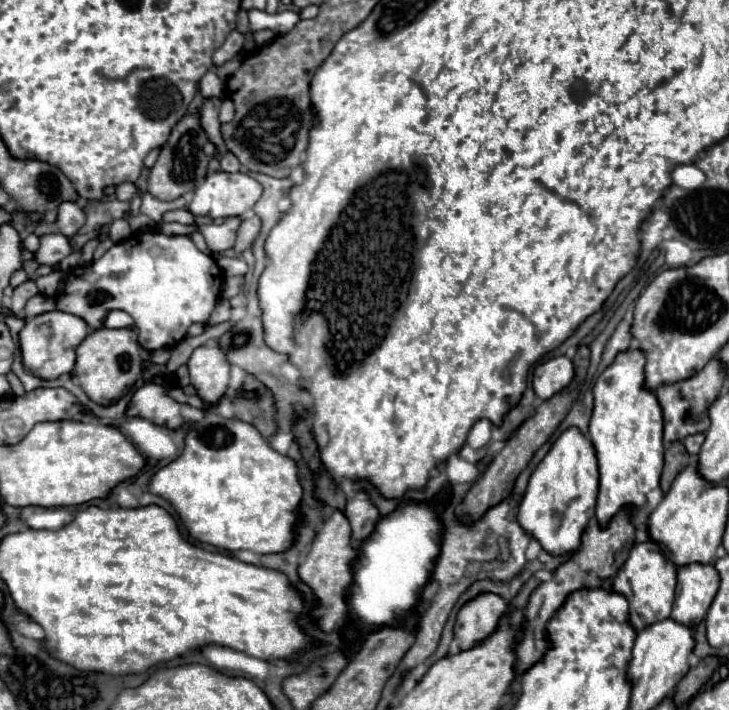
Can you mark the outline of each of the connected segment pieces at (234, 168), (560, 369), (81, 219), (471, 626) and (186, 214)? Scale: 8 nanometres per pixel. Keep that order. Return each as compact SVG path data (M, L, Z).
M227 152L221 156L221 170L225 170L225 172L239 172L241 170L241 164L233 152Z
M565 356L551 358L539 364L533 372L533 388L541 400L549 400L561 392L573 378L573 362Z
M63 202L57 210L57 228L63 236L73 238L77 230L85 224L85 212L79 208L77 202Z
M481 594L475 600L471 600L469 604L465 604L459 614L457 614L457 622L455 622L455 638L459 640L459 650L469 650L477 644L481 644L483 640L487 640L499 626L501 616L507 612L507 602L503 598L499 598L497 594Z
M181 208L181 210L167 212L165 218L163 218L163 222L179 222L179 224L187 224L187 226L191 226L191 224L195 224L195 216L193 216L189 210Z

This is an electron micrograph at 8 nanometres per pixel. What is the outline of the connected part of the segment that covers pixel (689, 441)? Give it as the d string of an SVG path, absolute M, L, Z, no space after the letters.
M695 434L695 436L687 436L687 438L685 438L685 448L687 448L687 452L689 452L691 456L695 456L695 454L699 452L699 448L701 448L703 440L705 440L705 434Z

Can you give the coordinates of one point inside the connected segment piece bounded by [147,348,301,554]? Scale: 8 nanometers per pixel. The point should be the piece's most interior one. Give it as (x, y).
(231, 489)

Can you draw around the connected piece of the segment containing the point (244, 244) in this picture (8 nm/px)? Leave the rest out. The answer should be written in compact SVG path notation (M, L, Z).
M249 216L249 218L243 218L241 220L241 226L237 230L237 240L235 240L235 246L233 250L237 254L241 254L245 248L249 248L253 244L253 240L257 238L261 230L261 220L257 216Z

